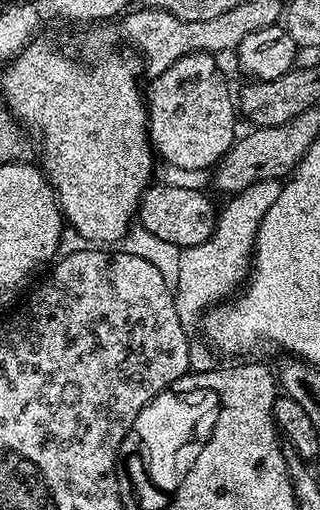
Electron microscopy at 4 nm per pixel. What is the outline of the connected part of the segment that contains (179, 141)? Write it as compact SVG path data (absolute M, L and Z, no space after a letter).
M189 53L172 63L160 76L149 82L148 89L148 128L150 143L159 158L165 164L174 165L177 169L209 170L217 166L222 156L227 153L236 140L234 133L234 113L236 105L226 94L222 86L222 77L218 74L218 65L213 56L208 53Z

